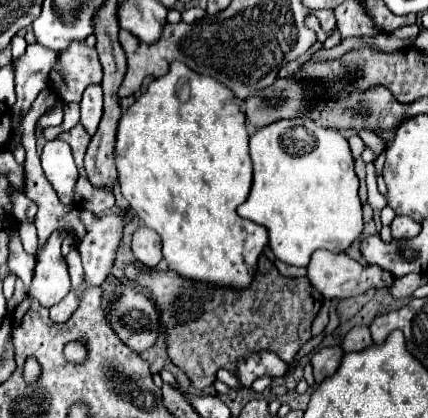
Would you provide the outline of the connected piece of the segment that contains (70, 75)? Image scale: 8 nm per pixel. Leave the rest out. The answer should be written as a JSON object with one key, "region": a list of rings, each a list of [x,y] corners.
{"region":[[[71,41],[69,47],[57,55],[57,63],[49,73],[49,83],[51,89],[57,93],[57,97],[65,103],[79,103],[83,97],[83,91],[89,85],[99,85],[103,79],[103,71],[101,71],[101,63],[97,57],[95,47],[87,47],[85,41]]]}

